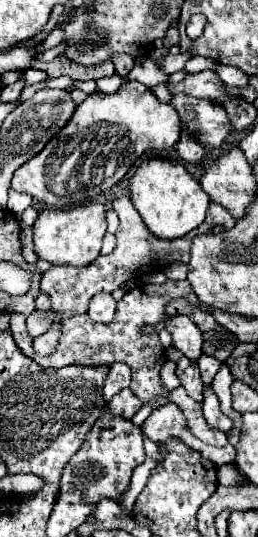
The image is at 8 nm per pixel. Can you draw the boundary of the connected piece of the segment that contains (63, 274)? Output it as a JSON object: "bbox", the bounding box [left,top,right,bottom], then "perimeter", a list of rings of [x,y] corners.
{"bbox":[40,196,236,318],"perimeter":[[[128,196],[116,198],[112,202],[114,212],[120,218],[120,226],[116,230],[116,248],[108,254],[108,256],[98,256],[92,264],[76,268],[76,266],[52,266],[48,272],[44,272],[40,288],[42,292],[46,292],[52,300],[52,310],[56,312],[56,318],[72,318],[78,314],[86,314],[88,312],[88,304],[90,298],[98,292],[108,292],[112,294],[114,290],[118,290],[124,282],[134,280],[146,272],[150,272],[150,268],[156,268],[160,264],[172,264],[172,262],[184,262],[188,264],[190,260],[190,246],[192,246],[192,238],[197,235],[205,234],[210,228],[215,226],[225,227],[229,230],[234,227],[236,220],[232,215],[219,204],[211,202],[207,211],[204,222],[192,232],[188,233],[186,238],[178,238],[176,242],[168,242],[162,240],[154,234],[150,234],[150,230],[146,230],[140,214],[134,210],[132,202]]]}

